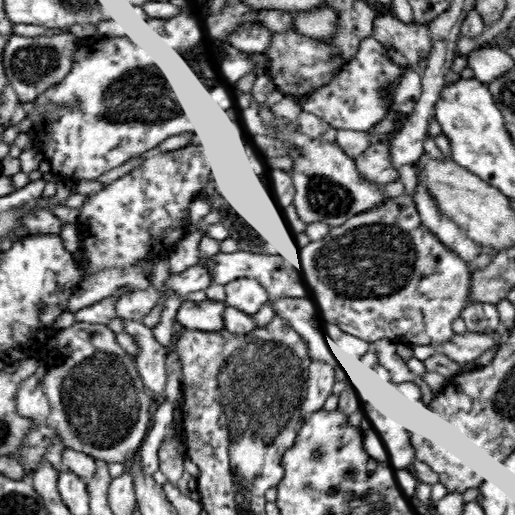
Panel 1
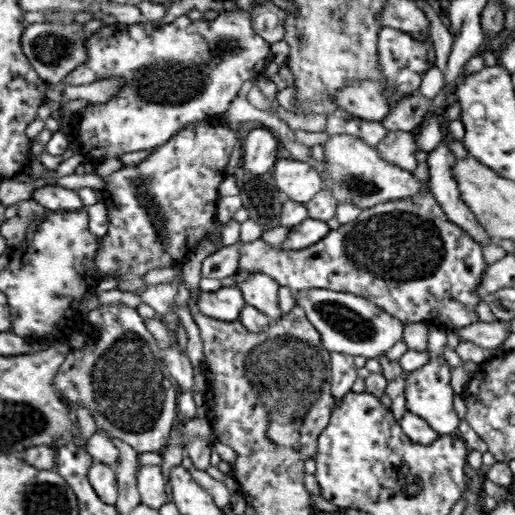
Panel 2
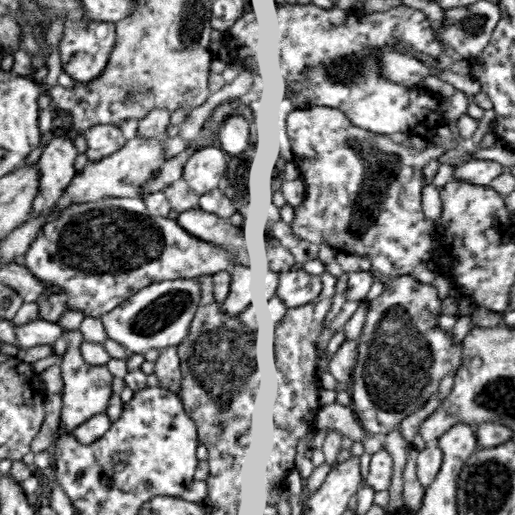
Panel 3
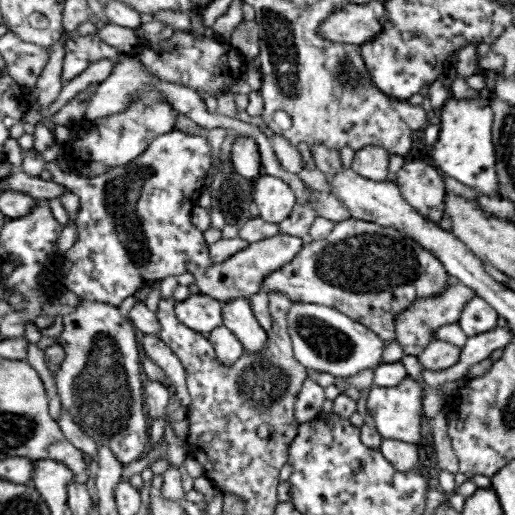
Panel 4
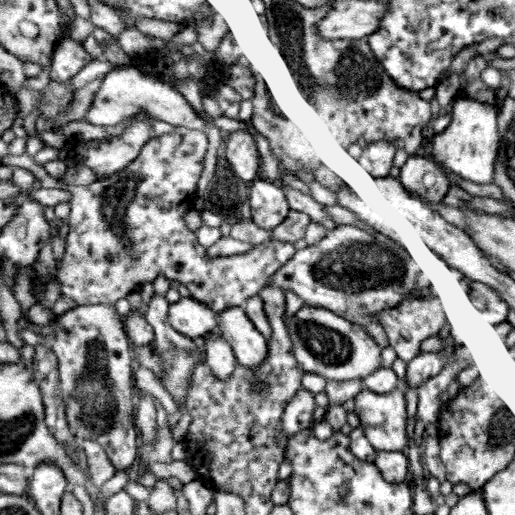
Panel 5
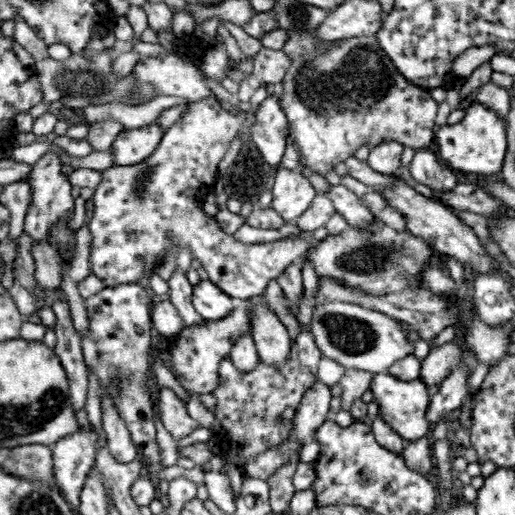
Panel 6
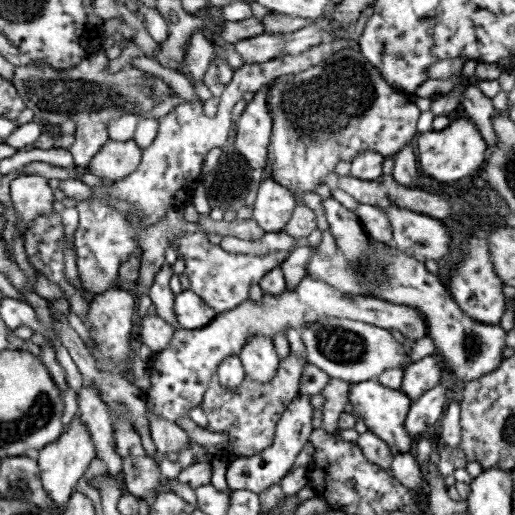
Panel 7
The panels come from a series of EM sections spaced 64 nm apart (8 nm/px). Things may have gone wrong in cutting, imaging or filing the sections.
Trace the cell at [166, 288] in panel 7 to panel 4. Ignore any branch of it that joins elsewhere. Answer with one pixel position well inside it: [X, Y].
[242, 422]

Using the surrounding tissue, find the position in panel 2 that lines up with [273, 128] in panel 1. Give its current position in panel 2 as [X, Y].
[297, 117]

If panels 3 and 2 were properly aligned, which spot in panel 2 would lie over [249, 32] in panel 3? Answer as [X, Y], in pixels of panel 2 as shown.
[244, 46]

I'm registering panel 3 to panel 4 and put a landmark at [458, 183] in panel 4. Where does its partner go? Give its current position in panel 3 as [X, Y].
[19, 164]

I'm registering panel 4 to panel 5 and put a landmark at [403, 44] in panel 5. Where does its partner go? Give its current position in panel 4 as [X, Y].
[393, 51]

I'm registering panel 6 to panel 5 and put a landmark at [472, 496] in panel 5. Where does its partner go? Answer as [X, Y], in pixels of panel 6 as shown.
[500, 479]

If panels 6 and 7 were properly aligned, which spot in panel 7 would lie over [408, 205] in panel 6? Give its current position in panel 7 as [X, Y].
[392, 213]

